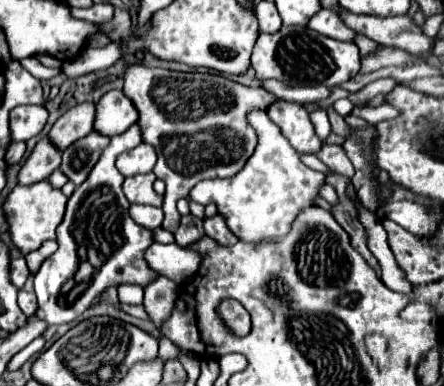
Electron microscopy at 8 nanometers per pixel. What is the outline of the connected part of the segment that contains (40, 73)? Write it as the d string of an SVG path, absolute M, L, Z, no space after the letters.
M22 58L20 60L20 64L34 76L34 78L38 78L38 80L48 80L48 78L52 78L52 76L56 76L56 74L60 74L62 70L58 70L58 68L46 68L46 66L42 66L36 58Z

